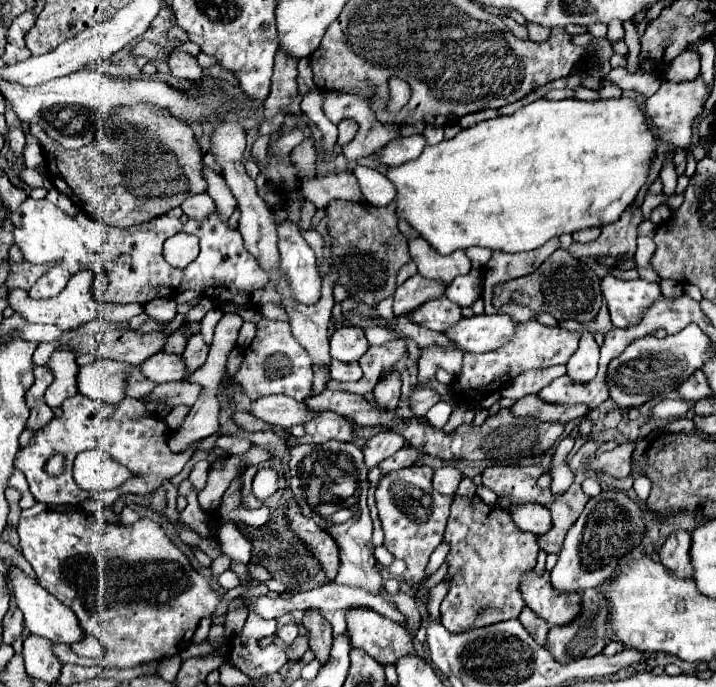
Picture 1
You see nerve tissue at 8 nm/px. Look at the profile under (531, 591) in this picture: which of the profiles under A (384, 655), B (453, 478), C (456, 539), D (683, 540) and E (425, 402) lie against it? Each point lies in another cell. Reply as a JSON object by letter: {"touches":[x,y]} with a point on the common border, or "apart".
{"A":"apart","B":"apart","C":{"touches":[519,584]},"D":"apart","E":"apart"}

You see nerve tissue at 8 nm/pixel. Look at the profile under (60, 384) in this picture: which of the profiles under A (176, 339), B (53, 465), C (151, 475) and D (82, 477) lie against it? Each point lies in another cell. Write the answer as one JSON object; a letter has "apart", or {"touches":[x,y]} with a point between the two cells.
{"A":"apart","B":"apart","C":{"touches":[68,399]},"D":"apart"}

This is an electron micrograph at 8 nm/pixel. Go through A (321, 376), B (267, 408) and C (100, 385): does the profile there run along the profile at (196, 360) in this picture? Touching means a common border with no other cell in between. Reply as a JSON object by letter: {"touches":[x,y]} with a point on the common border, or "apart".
{"A":"apart","B":"apart","C":"apart"}

